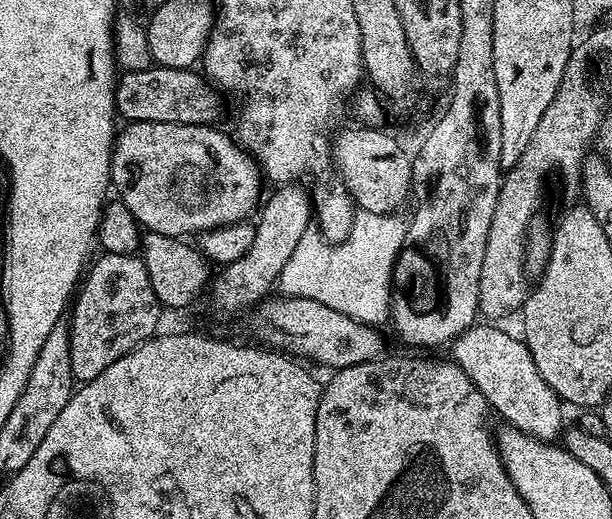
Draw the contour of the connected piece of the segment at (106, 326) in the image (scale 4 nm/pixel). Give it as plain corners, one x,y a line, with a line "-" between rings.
105,253
99,257
87,267
70,306
70,364
73,379
80,384
94,380
94,376
106,372
114,360
153,337
162,313
154,288
150,288
143,258
136,254

